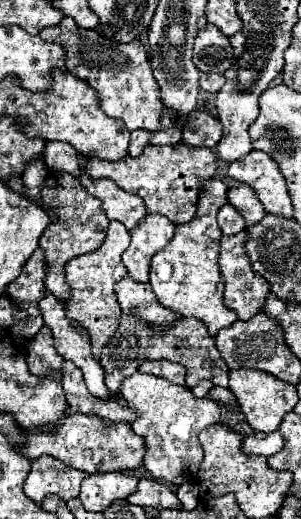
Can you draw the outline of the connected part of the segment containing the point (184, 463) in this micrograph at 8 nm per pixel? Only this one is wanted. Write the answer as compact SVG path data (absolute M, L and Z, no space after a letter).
M134 372L122 382L120 394L138 412L132 426L138 436L146 438L144 466L152 472L152 476L178 486L196 480L204 456L198 434L220 420L220 406L210 398L196 398L186 386L176 386L168 380L142 372Z

